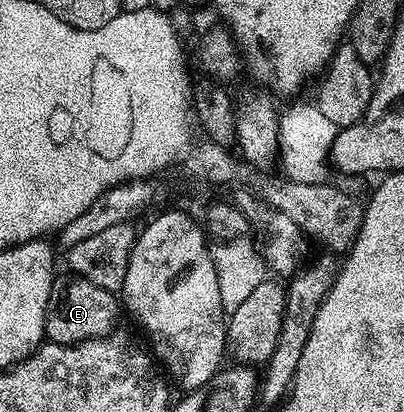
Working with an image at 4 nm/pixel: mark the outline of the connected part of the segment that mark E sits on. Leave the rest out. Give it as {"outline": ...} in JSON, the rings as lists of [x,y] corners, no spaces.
{"outline":[[[78,276],[56,277],[45,316],[43,329],[46,341],[62,346],[75,346],[78,342],[88,342],[94,338],[103,338],[116,329],[115,321],[121,314],[121,302],[112,291],[97,288],[89,280]]]}

